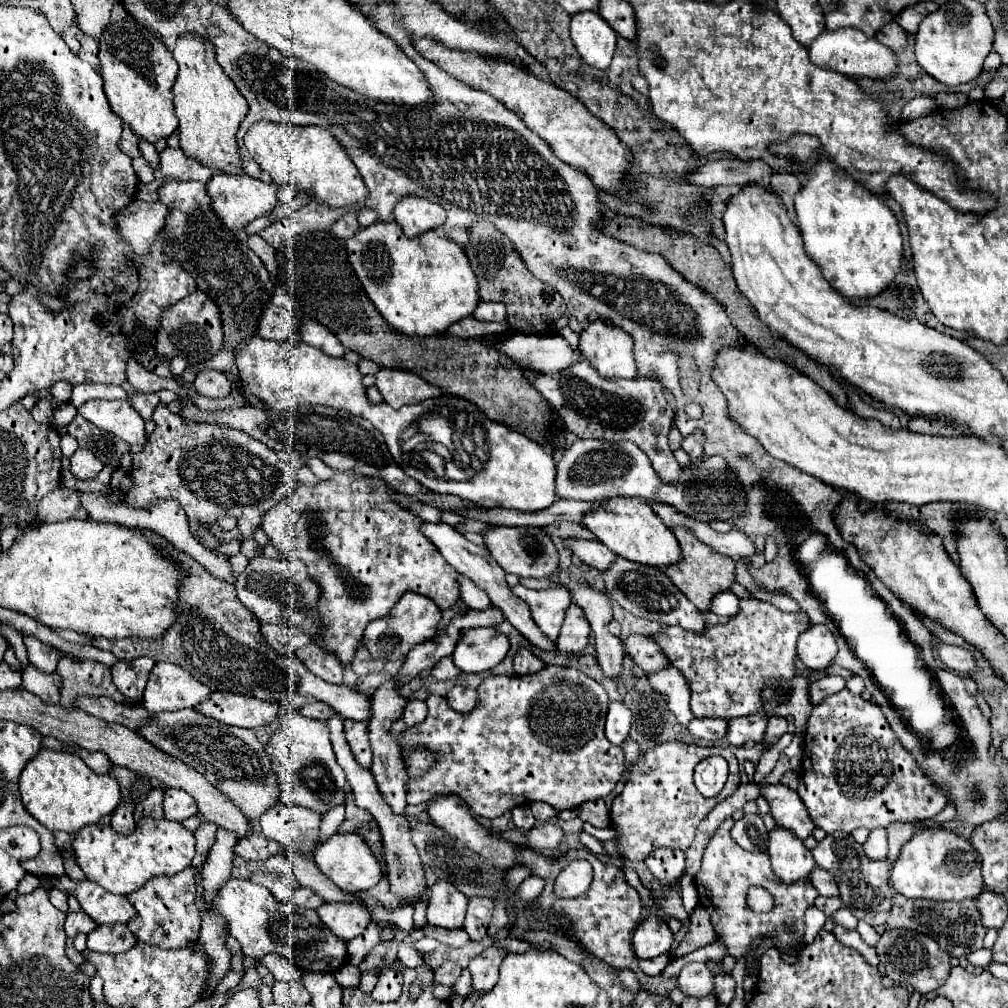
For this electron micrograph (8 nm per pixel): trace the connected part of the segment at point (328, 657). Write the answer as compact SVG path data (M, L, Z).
M312 642L310 646L298 650L296 656L312 674L330 684L342 684L342 666L338 664L338 658L332 652L326 652L326 648L322 648L318 642Z

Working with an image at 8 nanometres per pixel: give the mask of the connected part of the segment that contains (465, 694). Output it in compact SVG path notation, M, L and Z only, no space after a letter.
M456 684L448 694L446 694L448 704L456 710L456 712L470 712L478 700L478 694L474 688L466 688Z

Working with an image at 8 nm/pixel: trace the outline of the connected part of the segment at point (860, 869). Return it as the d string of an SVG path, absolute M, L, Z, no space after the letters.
M846 832L828 834L822 842L816 844L816 848L812 850L812 856L820 868L828 870L834 876L840 888L842 902L858 920L868 920L872 914L886 912L892 908L894 890L888 882L888 862L886 860L870 862L862 852L862 844L858 844L852 838L852 834L846 834Z

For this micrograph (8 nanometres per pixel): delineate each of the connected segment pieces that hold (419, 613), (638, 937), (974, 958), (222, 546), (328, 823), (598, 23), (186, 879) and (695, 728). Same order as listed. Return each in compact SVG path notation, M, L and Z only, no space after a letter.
M406 592L402 596L402 600L394 606L390 616L386 616L382 620L374 620L366 626L362 642L368 648L372 658L380 658L384 662L404 660L416 644L432 640L436 634L442 632L442 628L438 626L440 620L442 620L442 614L430 598L426 598L422 594L416 594L416 592Z
M648 916L638 924L632 936L634 952L638 958L656 958L660 954L670 952L674 934L668 924L658 916Z
M982 948L969 954L967 960L973 966L986 967L992 962L992 952L990 949Z
M218 540L218 546L212 552L216 552L218 556L234 556L238 554L238 540L230 540L230 542Z
M340 804L340 806L336 806L336 808L332 808L330 812L324 814L324 818L322 818L322 840L320 842L328 840L330 836L336 834L338 826L344 822L344 816L346 816L344 804Z
M578 12L570 22L570 36L580 54L580 58L594 68L608 68L614 46L616 32L608 26L608 22L596 12Z
M190 868L172 878L150 878L140 890L128 894L128 900L138 912L136 918L128 922L128 928L140 942L160 948L182 948L198 940L202 918L194 906L194 874Z
M694 718L688 724L688 732L696 738L704 738L704 740L718 740L726 734L726 722L724 720L714 720L714 718Z

